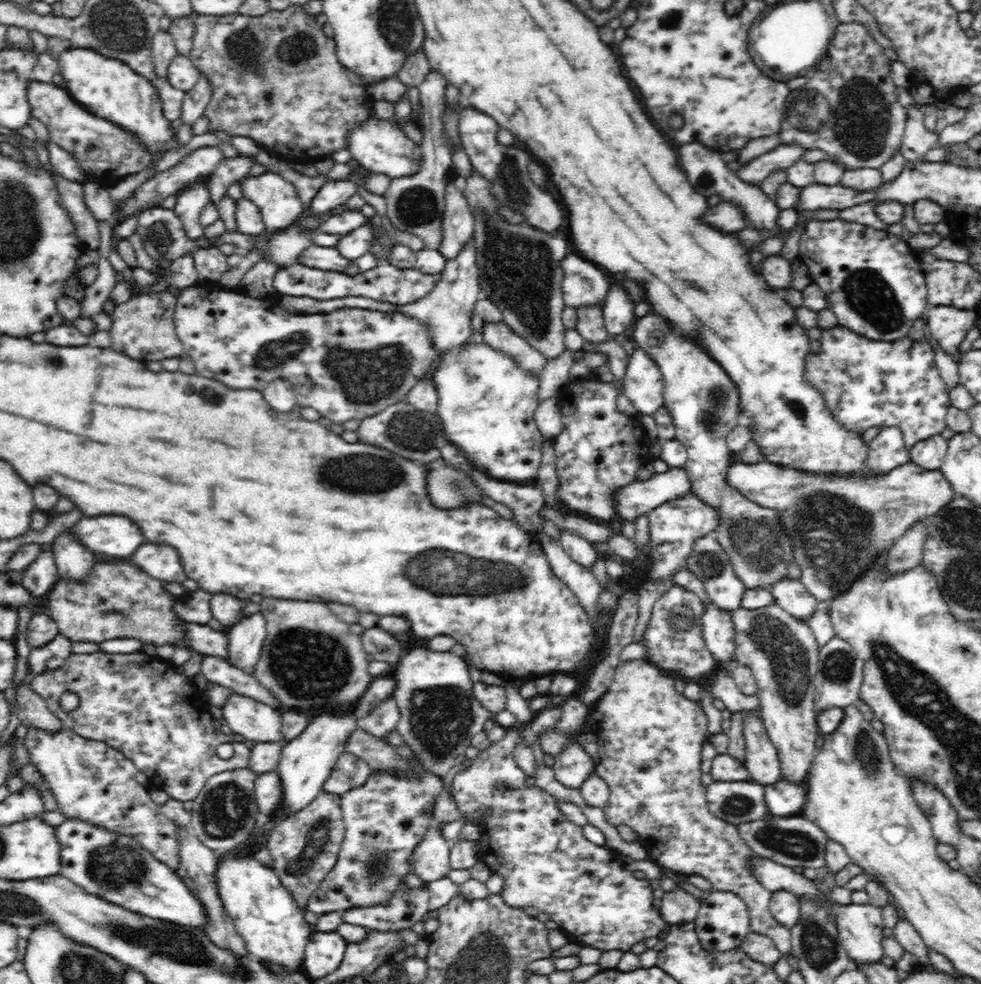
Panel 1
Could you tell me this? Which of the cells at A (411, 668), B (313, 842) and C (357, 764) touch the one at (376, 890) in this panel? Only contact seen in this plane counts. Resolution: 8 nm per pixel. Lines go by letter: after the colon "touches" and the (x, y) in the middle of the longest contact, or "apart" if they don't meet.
A: touches (423, 766)
B: touches (337, 852)
C: touches (358, 785)

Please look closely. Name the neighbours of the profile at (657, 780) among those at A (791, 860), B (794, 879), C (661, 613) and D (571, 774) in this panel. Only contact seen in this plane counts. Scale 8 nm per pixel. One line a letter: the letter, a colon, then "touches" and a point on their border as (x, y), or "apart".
A: touches (745, 842)
B: touches (757, 877)
C: touches (659, 668)
D: touches (581, 746)

